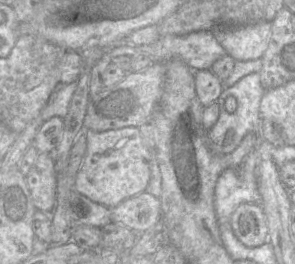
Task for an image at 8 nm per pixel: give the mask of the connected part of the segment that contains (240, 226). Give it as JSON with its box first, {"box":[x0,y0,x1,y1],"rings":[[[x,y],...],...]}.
{"box":[230,204,268,248],"rings":[[[240,204],[230,223],[234,235],[246,247],[255,248],[268,242],[267,220],[260,204]]]}

